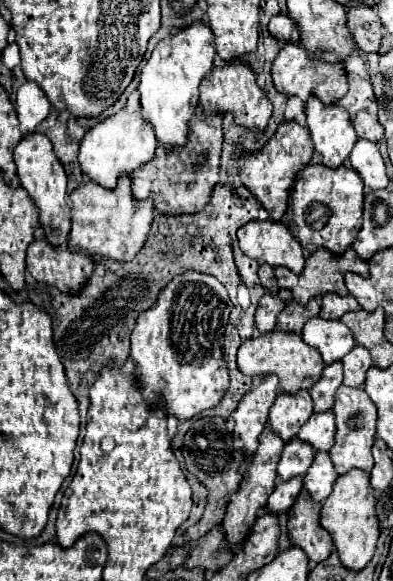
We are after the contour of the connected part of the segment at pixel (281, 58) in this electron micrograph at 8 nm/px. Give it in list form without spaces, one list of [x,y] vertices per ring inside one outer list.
[[[287,44],[281,48],[277,58],[273,60],[271,76],[273,76],[273,86],[277,92],[281,92],[285,98],[297,96],[303,100],[303,104],[307,104],[311,96],[317,96],[323,104],[335,104],[339,98],[347,94],[347,74],[341,62],[335,62],[335,64],[313,62],[307,56],[305,48],[295,46],[295,44]]]

